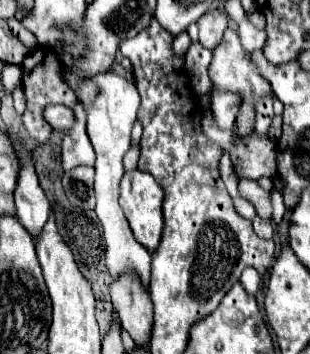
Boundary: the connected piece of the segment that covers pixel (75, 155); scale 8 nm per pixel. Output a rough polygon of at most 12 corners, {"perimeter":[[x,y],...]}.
{"perimeter":[[73,108],[77,122],[63,138],[63,170],[95,166],[85,132],[85,112]]}

